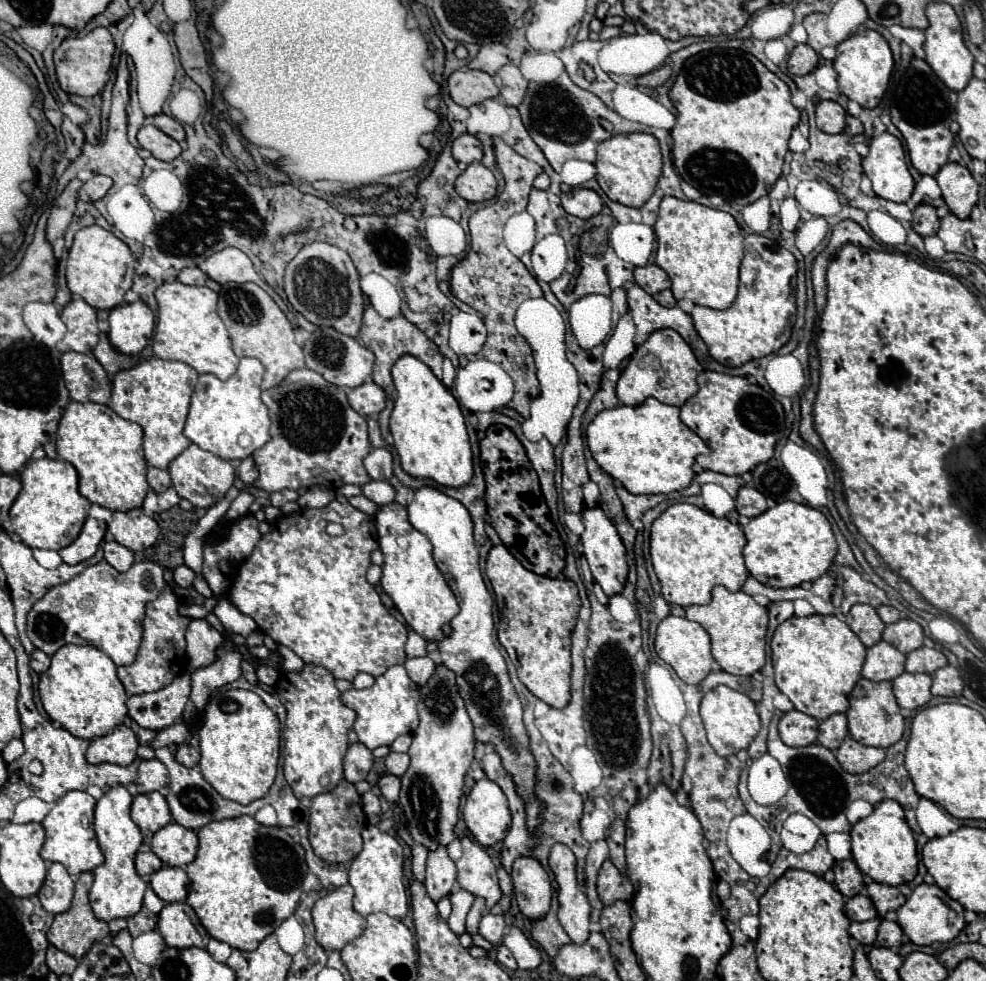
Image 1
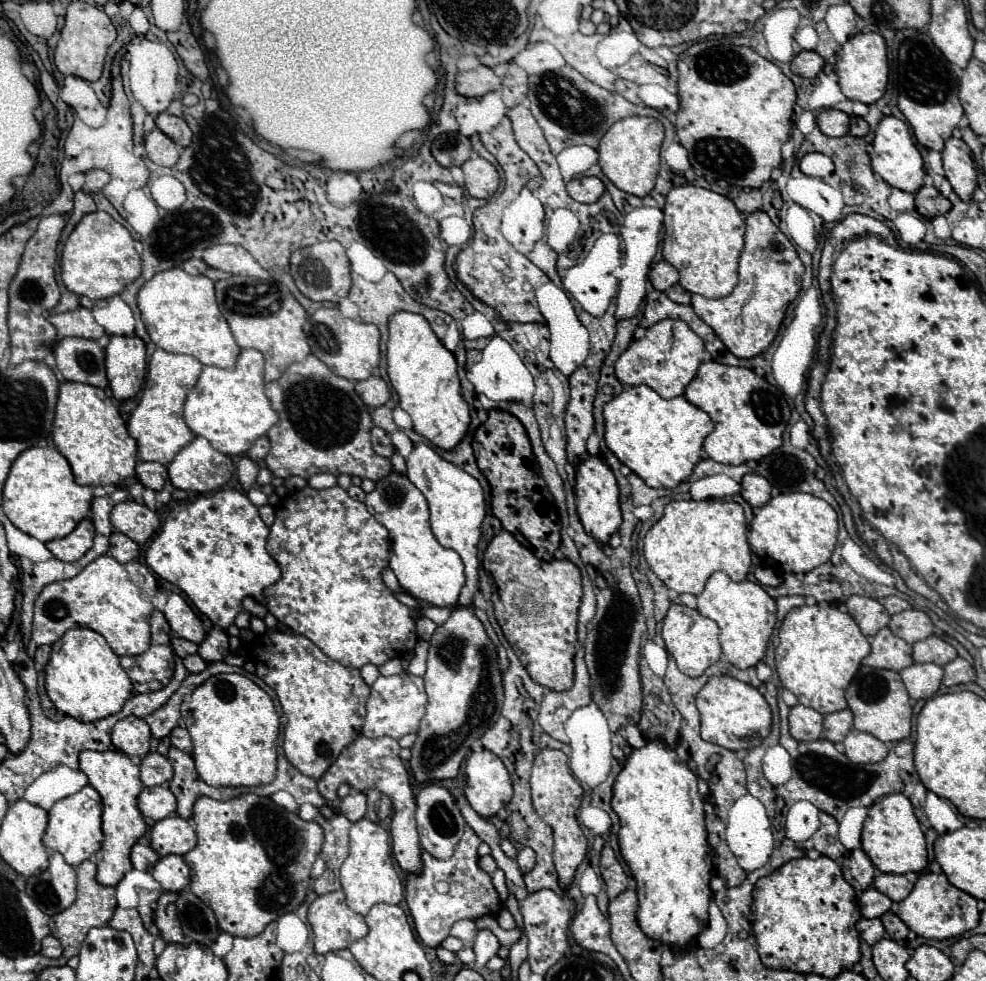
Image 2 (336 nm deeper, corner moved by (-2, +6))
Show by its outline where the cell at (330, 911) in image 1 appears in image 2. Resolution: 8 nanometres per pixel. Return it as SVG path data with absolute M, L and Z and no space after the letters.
M343 890L317 896L309 906L307 920L315 934L317 954L343 950L367 934L365 918L349 910Z

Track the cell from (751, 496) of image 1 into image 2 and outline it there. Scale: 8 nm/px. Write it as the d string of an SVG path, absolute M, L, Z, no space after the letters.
M745 474L741 480L741 496L751 508L765 506L769 502L771 484L759 474Z

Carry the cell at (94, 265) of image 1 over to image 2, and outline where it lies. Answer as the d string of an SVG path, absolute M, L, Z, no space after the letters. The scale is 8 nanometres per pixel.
M91 212L85 214L83 220L75 226L75 230L69 234L65 246L63 246L63 256L61 256L61 278L67 290L79 296L89 296L91 300L99 298L109 298L115 294L121 294L123 288L131 282L135 282L141 276L141 258L135 252L133 238L125 226L115 222L107 212Z

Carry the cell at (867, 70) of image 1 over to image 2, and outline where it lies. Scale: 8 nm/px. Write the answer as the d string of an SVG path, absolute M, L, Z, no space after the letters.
M869 32L869 34L855 34L851 36L841 50L837 52L837 64L835 64L835 74L839 78L841 92L855 102L863 104L873 104L885 94L887 86L887 76L889 76L889 66L887 66L887 46L881 34Z

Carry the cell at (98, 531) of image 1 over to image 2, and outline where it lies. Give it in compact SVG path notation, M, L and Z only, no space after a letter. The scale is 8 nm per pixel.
M85 518L69 536L47 542L47 548L53 552L55 558L63 562L77 562L93 546L93 536L95 536L95 526L89 518Z

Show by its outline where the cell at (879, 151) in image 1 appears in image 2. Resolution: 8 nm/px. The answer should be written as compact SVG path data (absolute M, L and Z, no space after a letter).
M887 116L879 122L877 132L875 132L875 140L873 140L871 166L889 186L899 188L903 192L915 194L923 186L923 176L925 176L923 158L921 158L919 150L915 148L913 140L911 140L911 134L909 134L903 120L895 118L895 116Z

